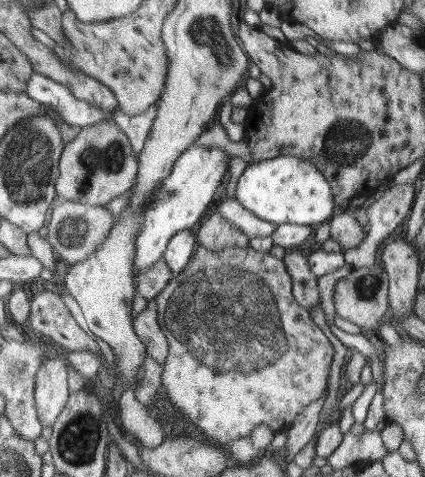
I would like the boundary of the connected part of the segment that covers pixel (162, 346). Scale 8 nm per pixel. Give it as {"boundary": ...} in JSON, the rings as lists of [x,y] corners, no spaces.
{"boundary":[[[155,299],[148,301],[146,308],[134,318],[135,332],[147,346],[148,355],[165,364],[169,354],[169,340],[158,323],[158,305]]]}

